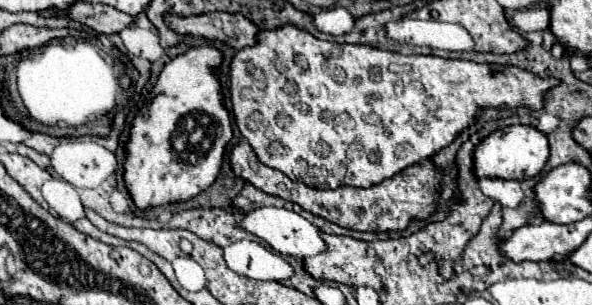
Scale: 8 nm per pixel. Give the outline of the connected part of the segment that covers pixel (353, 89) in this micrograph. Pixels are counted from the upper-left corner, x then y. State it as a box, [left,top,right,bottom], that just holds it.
[230,25,556,189]

